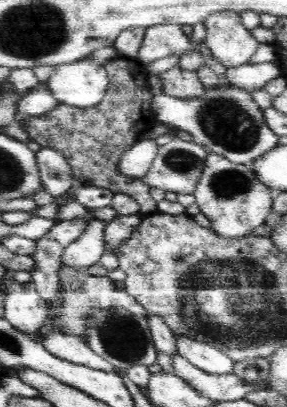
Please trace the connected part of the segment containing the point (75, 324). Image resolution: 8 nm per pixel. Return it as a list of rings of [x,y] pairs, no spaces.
[[[63,265],[58,271],[61,275],[61,283],[63,283],[62,293],[63,305],[59,307],[59,311],[55,311],[53,317],[54,327],[58,327],[61,331],[66,331],[67,335],[86,334],[86,324],[89,315],[93,311],[109,311],[109,309],[123,309],[136,317],[149,319],[147,311],[134,299],[126,288],[110,280],[107,276],[90,275],[87,268],[74,268],[68,265]]]

